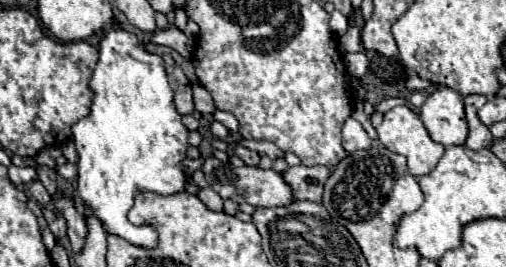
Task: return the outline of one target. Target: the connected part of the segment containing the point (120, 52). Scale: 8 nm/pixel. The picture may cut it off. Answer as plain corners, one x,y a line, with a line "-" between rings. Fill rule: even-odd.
109,30
99,44
99,60
91,78
93,104
91,114
81,118
73,126
73,140
79,162
77,162
77,194
83,198
85,206
91,208
95,218
101,220
107,234
119,236
139,248
157,248
157,230
151,224
133,226
127,220
127,212
133,206
137,192
157,192
161,196
171,196
185,190
185,172
181,162
189,148
189,130
181,122
181,114
173,104
173,90
167,82
161,56
149,54
139,46
137,38
127,30

